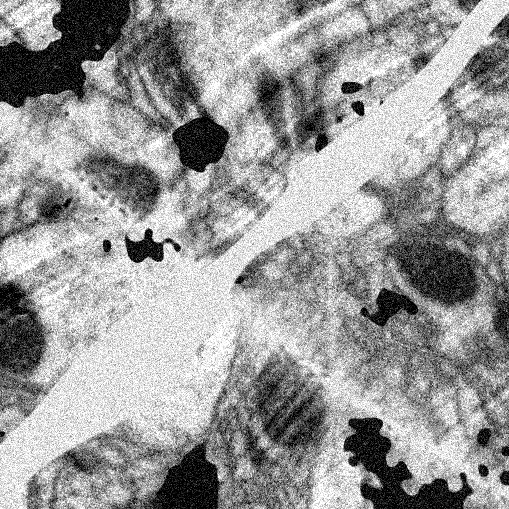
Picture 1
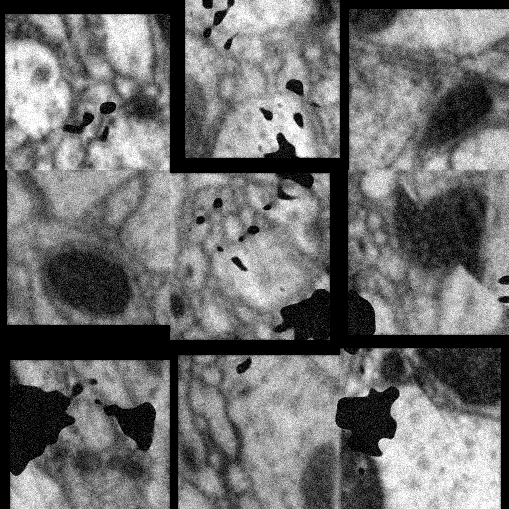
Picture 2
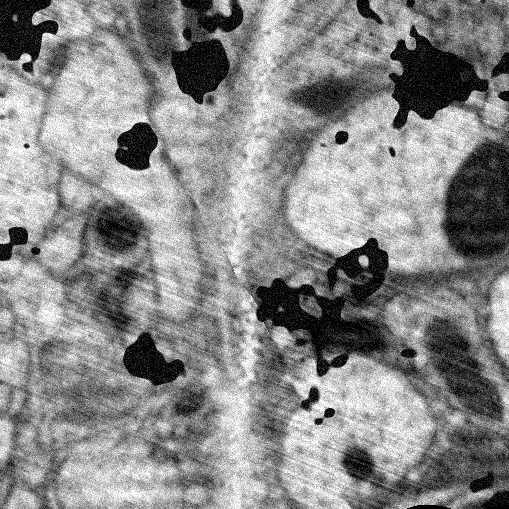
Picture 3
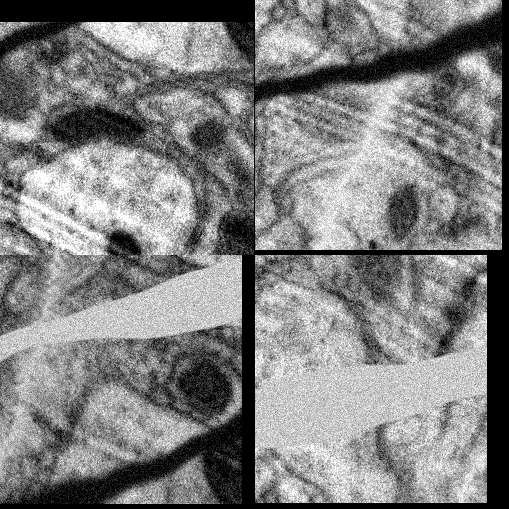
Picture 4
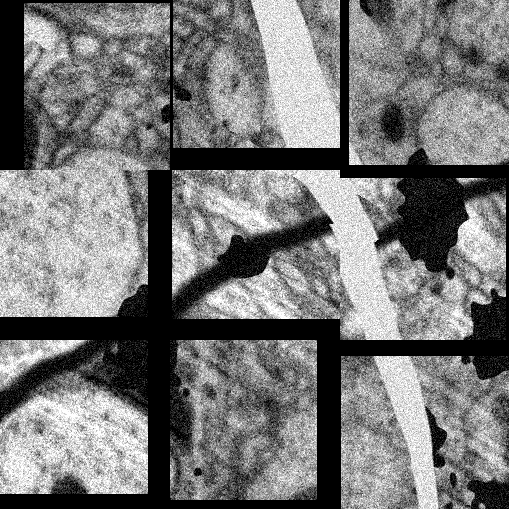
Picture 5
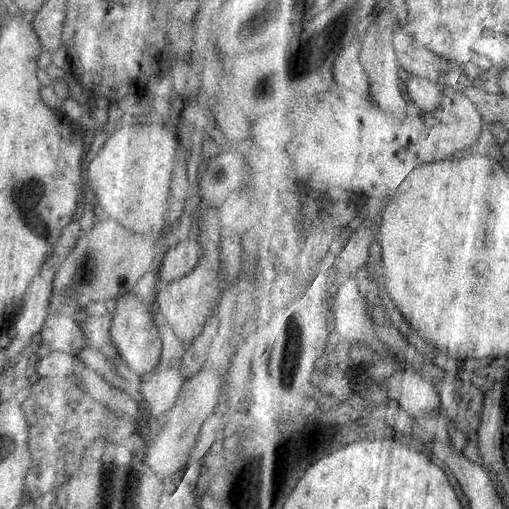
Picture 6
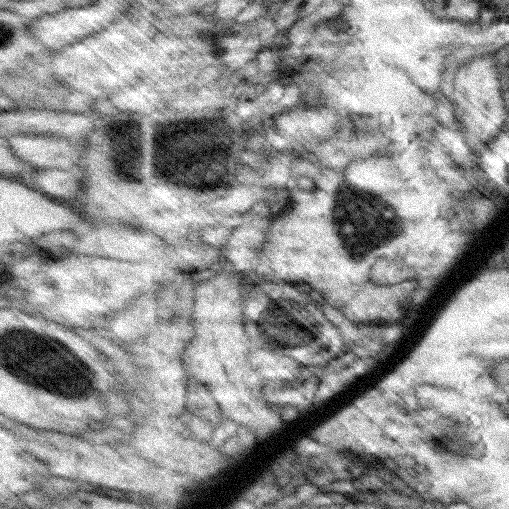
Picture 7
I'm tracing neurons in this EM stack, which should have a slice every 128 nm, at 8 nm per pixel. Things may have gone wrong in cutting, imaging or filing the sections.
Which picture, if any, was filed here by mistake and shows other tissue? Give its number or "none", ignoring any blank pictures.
7

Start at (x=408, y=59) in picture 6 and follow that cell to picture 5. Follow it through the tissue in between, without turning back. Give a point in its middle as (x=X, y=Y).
(x=161, y=17)

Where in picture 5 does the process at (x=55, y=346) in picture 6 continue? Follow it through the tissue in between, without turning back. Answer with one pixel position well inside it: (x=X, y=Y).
(x=435, y=373)

